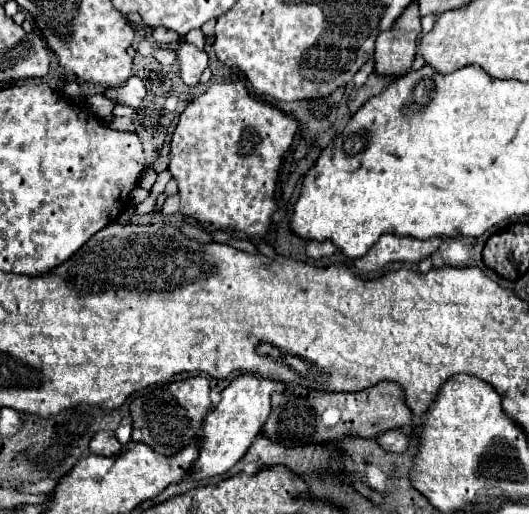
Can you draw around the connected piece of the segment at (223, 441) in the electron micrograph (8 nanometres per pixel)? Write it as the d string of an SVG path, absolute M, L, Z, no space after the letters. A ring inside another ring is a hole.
M254 374L236 376L230 386L222 392L222 400L212 408L212 412L204 420L204 444L198 460L194 462L192 478L208 478L216 474L228 472L252 446L254 438L262 432L262 426L272 410L272 394L282 392L284 384L268 384L268 378Z

